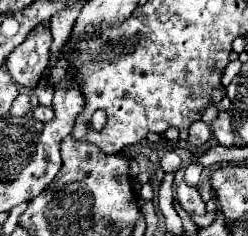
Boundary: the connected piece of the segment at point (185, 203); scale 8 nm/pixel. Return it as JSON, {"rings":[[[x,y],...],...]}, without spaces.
{"rings":[[[179,182],[177,184],[177,198],[179,198],[179,204],[183,206],[185,212],[199,214],[199,216],[205,216],[207,214],[205,202],[201,200],[197,188],[189,188],[185,182]]]}

